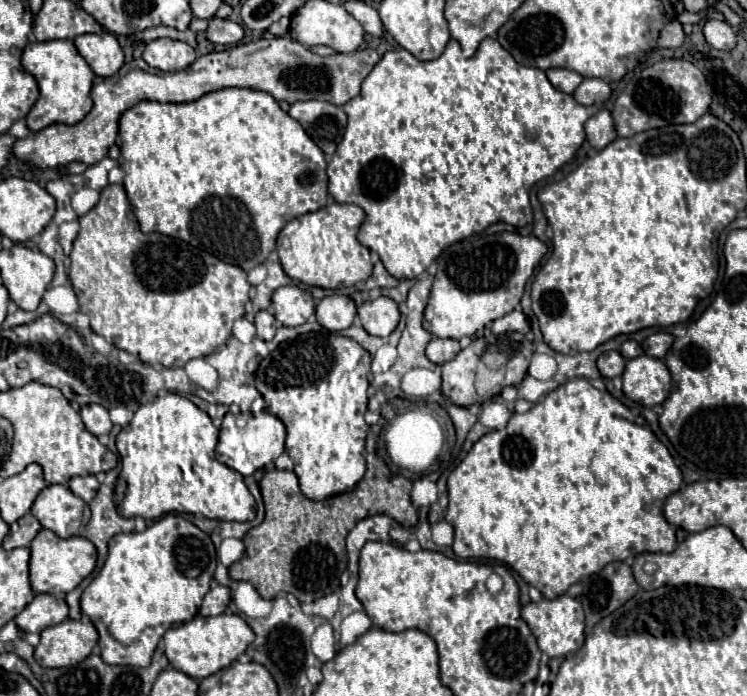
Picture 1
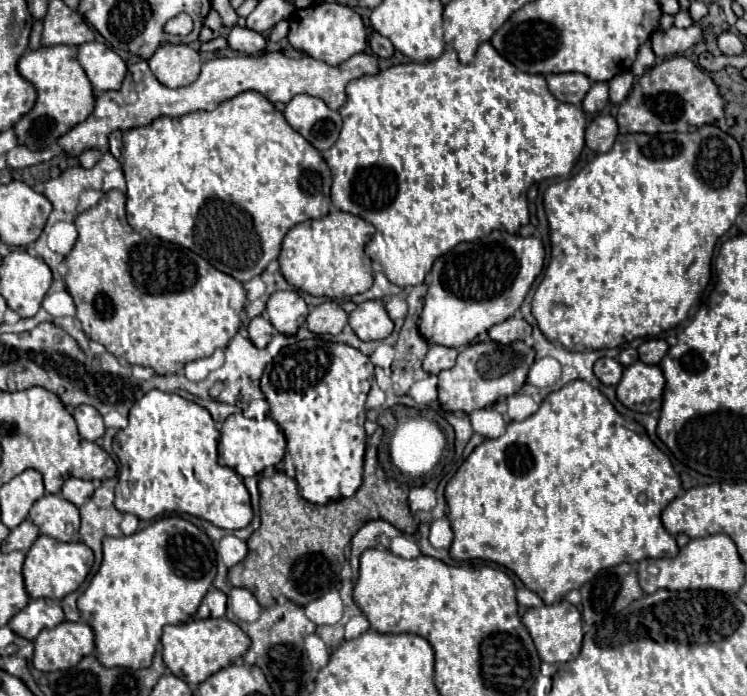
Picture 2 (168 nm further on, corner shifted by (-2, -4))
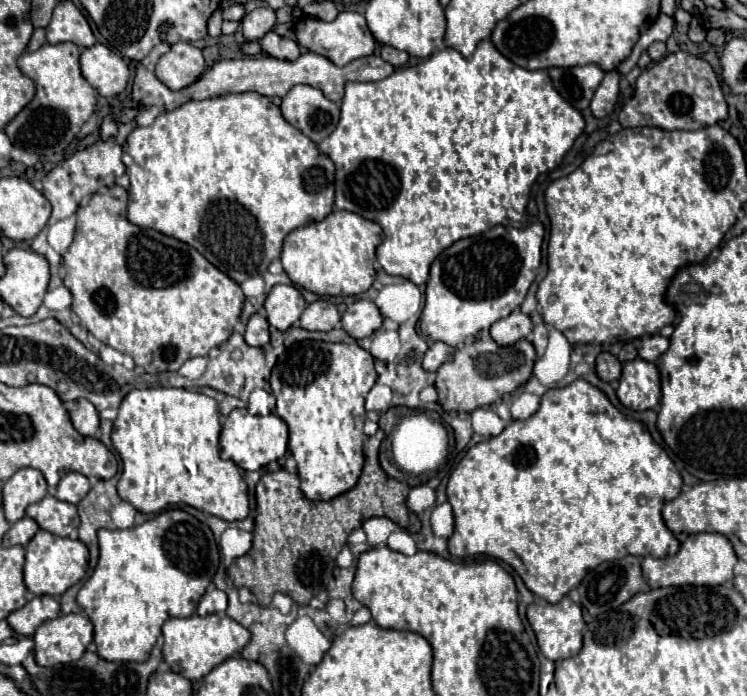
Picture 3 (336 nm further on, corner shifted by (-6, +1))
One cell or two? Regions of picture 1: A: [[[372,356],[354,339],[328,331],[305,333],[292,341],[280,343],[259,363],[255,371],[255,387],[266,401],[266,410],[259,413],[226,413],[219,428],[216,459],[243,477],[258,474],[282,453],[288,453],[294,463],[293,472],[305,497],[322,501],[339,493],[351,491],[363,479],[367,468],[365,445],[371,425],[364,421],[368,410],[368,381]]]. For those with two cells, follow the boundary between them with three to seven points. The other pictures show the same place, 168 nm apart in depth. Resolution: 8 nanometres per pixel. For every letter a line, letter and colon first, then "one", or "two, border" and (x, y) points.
A: two, border (266, 410), (271, 412), (285, 428), (285, 452)

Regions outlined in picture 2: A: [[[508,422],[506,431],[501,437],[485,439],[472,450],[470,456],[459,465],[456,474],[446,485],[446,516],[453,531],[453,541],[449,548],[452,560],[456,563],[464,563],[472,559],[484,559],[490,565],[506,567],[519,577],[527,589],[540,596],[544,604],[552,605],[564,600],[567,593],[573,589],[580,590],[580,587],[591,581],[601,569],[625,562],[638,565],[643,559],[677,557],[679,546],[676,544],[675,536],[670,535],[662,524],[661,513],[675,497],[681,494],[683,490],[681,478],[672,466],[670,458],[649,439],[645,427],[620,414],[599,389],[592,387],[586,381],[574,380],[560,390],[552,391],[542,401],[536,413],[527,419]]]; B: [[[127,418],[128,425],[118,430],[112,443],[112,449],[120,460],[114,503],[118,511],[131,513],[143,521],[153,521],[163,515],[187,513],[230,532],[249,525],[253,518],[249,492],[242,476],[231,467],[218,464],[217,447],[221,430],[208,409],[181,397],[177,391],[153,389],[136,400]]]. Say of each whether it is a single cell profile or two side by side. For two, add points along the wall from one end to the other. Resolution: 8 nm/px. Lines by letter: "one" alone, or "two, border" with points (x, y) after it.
A: one
B: one

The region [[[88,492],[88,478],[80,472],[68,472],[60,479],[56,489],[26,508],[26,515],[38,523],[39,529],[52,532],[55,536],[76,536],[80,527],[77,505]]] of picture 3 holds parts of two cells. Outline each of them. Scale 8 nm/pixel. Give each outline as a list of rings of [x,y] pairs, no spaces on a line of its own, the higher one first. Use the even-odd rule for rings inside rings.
[[[68,472],[67,475],[60,479],[56,489],[52,490],[53,495],[58,500],[74,505],[78,505],[88,495],[88,492],[90,492],[90,482],[80,472]]]
[[[52,491],[42,500],[30,504],[26,515],[38,523],[39,529],[52,532],[55,536],[76,536],[80,527],[77,505],[58,500]]]

